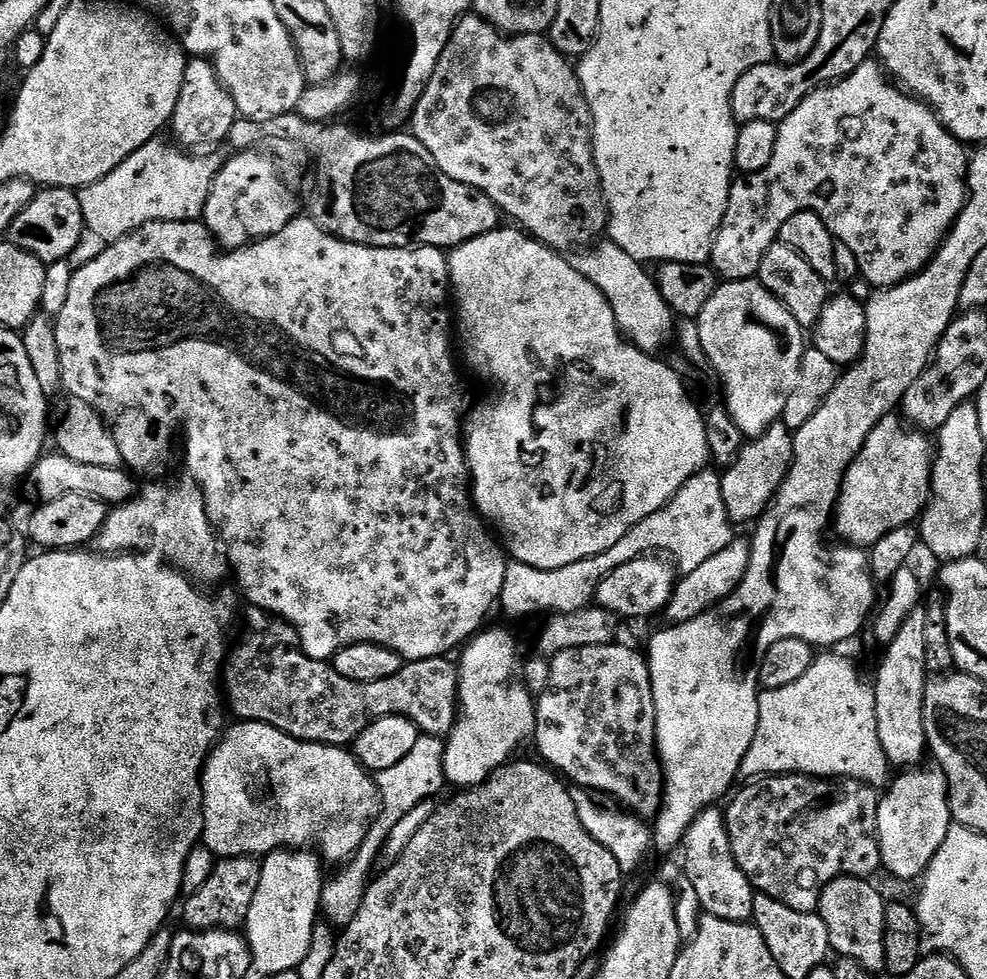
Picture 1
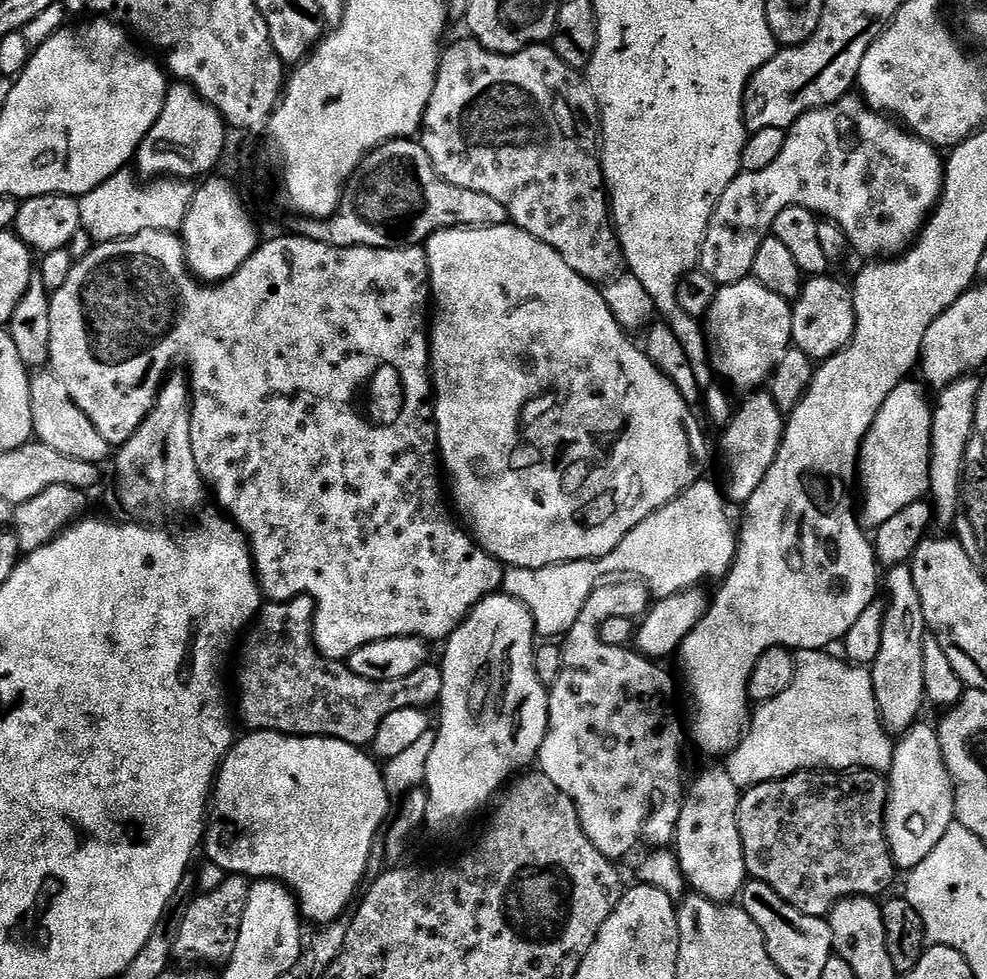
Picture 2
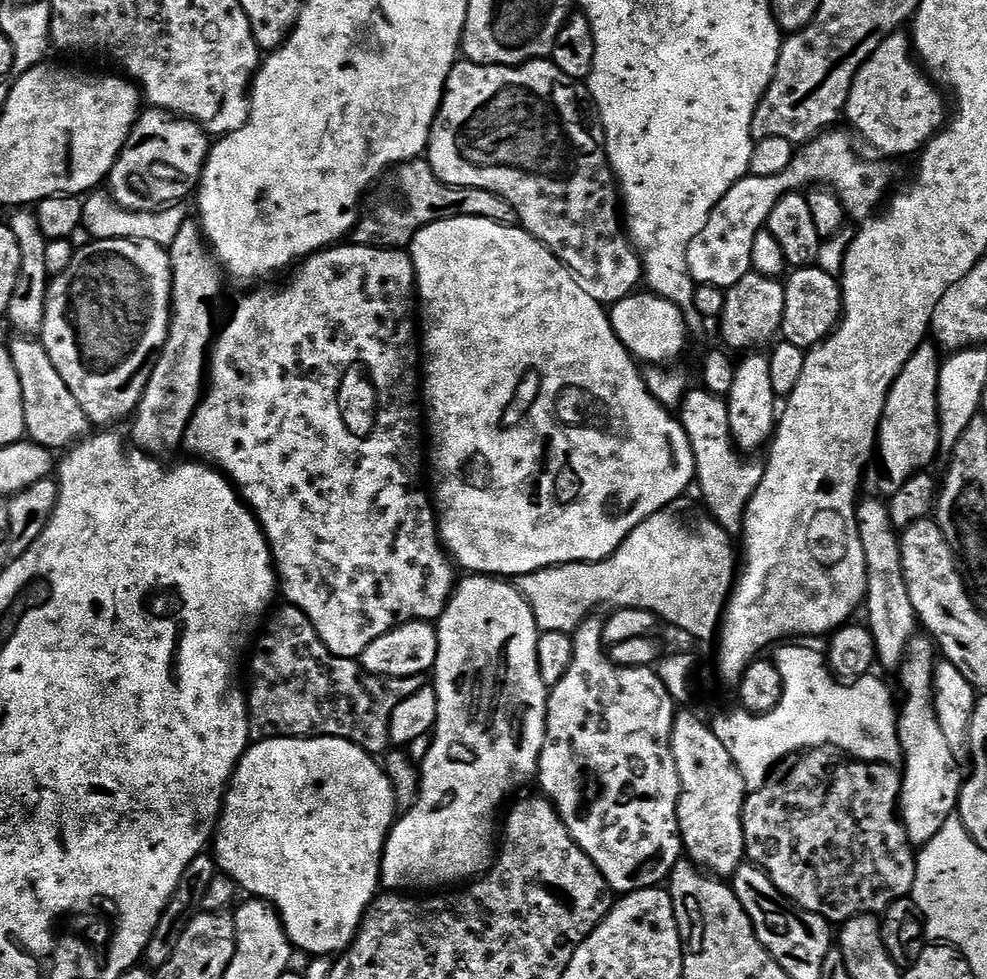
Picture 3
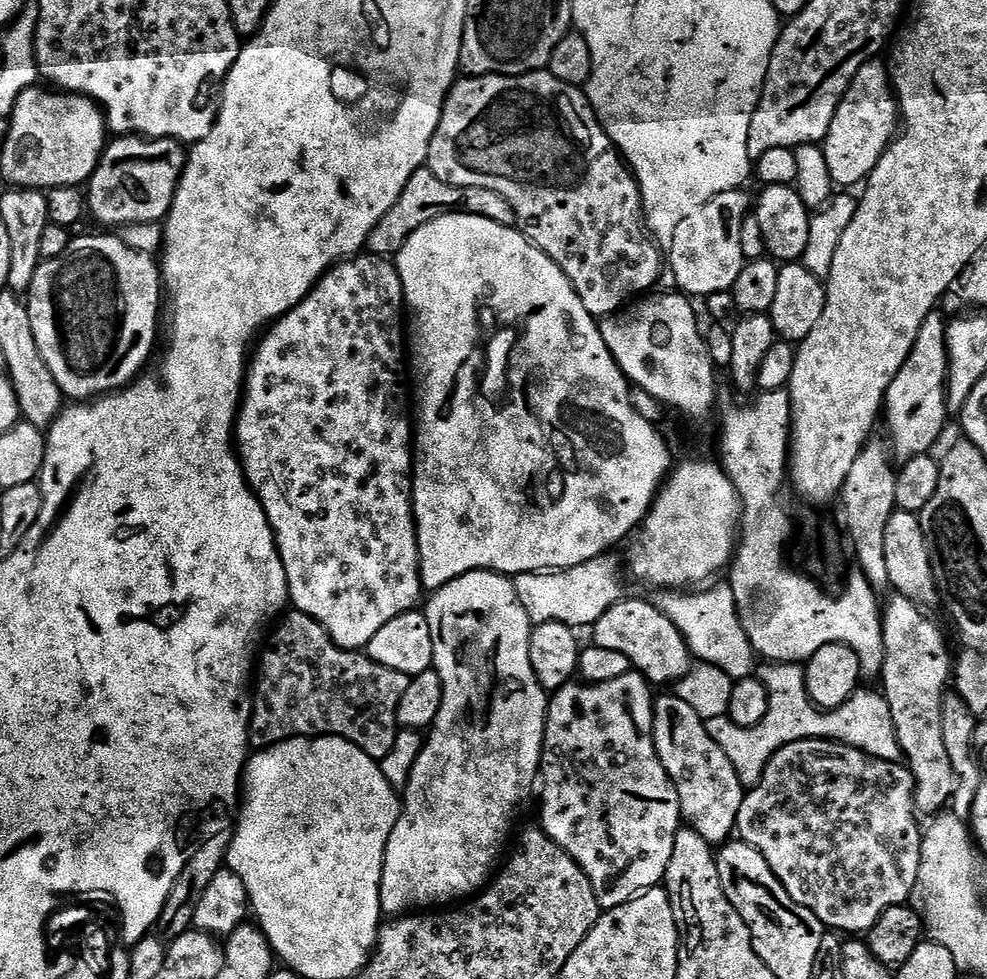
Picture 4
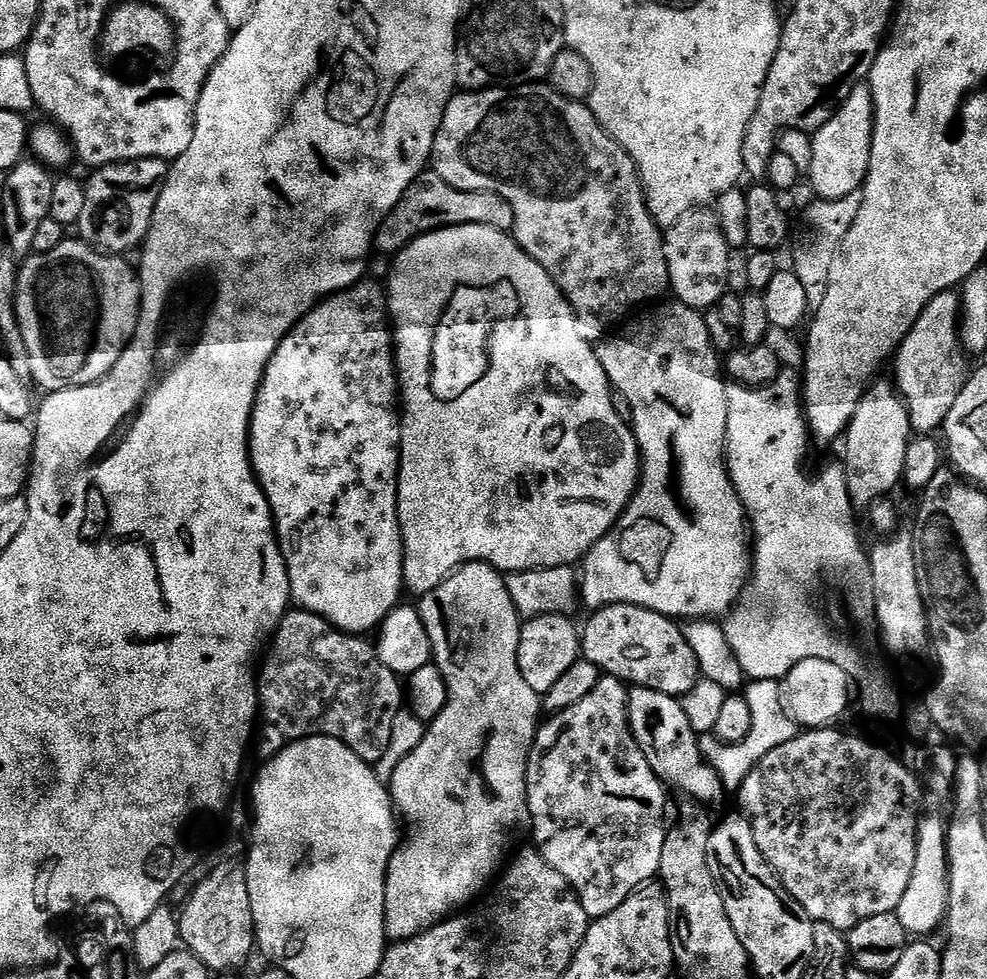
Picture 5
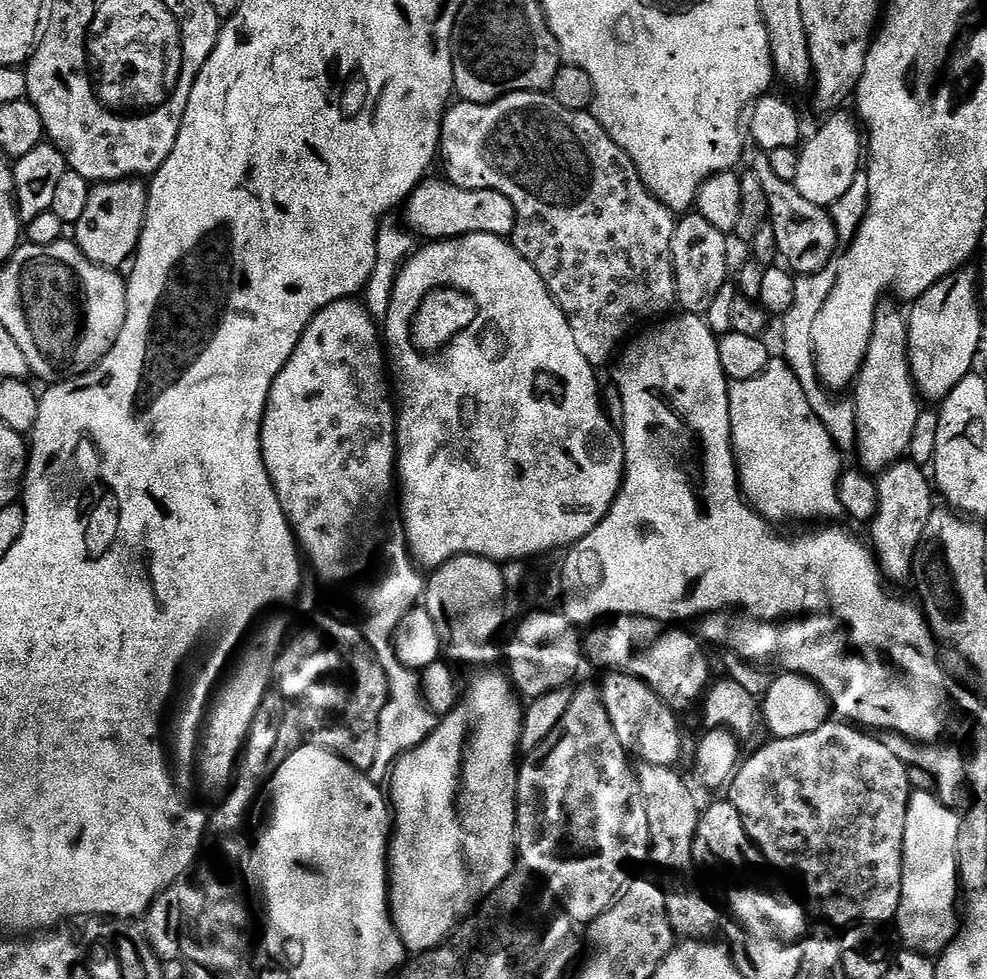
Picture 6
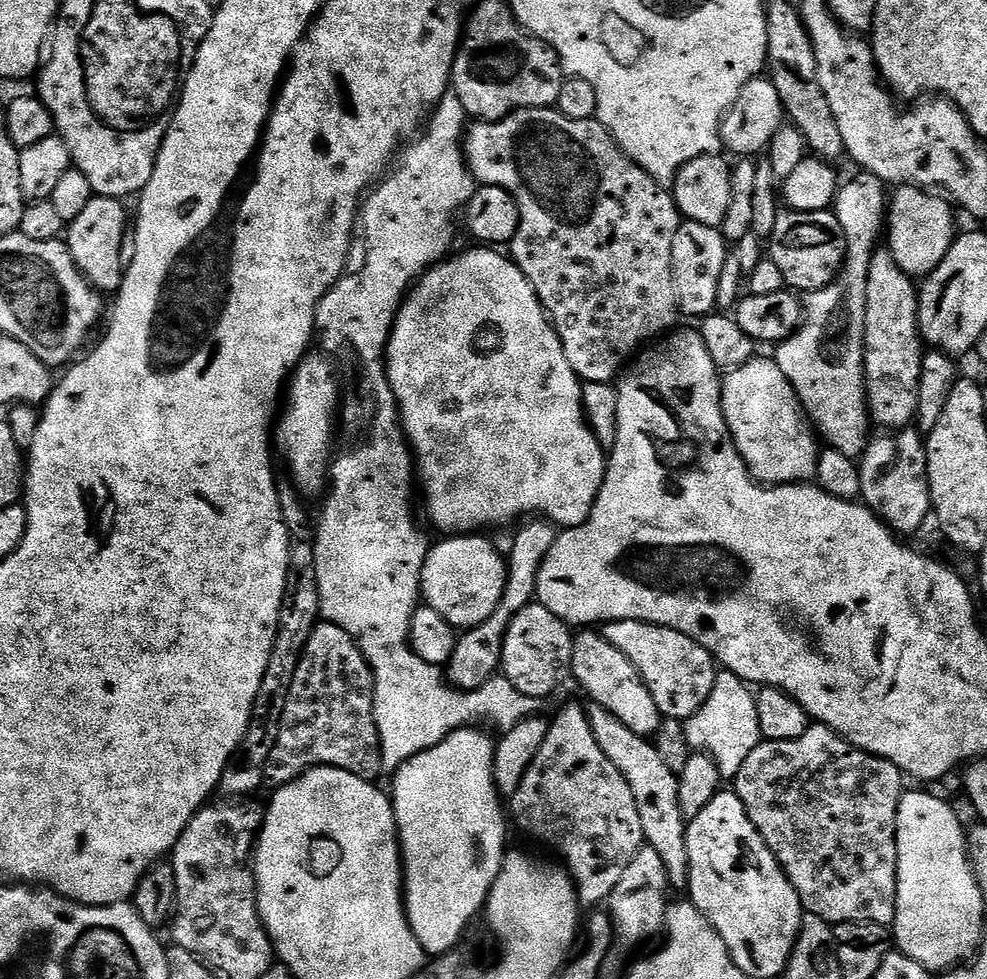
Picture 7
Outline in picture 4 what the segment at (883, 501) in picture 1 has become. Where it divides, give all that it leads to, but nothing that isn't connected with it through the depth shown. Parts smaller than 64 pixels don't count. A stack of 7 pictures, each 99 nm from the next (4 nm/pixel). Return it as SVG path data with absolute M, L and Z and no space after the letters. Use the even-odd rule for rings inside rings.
M939 311L930 313L926 322L922 322L922 330L918 330L914 350L910 350L906 362L902 362L902 370L898 370L894 382L890 382L888 395L884 397L883 411L886 416L888 412L887 435L897 461L929 455L936 439L944 432L944 423L950 419L947 333L945 317Z

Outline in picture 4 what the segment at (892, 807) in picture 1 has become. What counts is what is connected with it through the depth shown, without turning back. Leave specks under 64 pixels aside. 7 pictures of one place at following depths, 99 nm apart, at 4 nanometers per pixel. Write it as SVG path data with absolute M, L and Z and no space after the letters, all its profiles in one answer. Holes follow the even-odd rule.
M893 595L893 600L883 605L884 617L884 665L878 677L884 683L882 694L890 706L890 718L894 718L894 730L898 734L900 752L914 781L914 799L921 813L939 813L949 807L952 795L956 793L956 772L946 758L946 746L942 742L942 706L950 677L954 672L954 656L948 653L948 644L940 628L927 616L925 609L906 596Z

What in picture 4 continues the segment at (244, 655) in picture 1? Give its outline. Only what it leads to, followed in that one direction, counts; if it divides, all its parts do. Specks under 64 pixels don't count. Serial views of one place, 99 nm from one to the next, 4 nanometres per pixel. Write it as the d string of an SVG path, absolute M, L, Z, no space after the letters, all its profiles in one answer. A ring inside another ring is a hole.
M289 611L275 627L258 656L252 720L248 723L249 745L263 750L284 740L318 736L336 736L363 749L367 749L368 744L387 745L397 731L398 702L402 702L402 694L406 694L406 686L410 686L412 677L374 662L363 651L336 647L328 631L305 612Z

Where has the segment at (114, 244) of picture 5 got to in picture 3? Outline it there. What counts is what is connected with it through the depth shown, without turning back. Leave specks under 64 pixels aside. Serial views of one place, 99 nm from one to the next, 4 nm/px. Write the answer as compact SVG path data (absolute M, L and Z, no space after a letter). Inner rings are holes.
M159 110L141 115L106 181L110 195L127 212L159 212L197 191L208 161L210 137L199 124Z

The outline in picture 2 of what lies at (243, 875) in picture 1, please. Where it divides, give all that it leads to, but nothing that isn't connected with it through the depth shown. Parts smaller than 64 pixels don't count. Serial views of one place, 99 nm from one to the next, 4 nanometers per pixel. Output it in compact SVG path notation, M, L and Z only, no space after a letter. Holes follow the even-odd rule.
M225 875L222 886L213 892L197 895L192 903L183 909L184 917L179 917L180 929L175 943L175 959L180 960L221 960L227 962L238 946L238 930L242 930L242 914L246 914L246 902L250 898L253 881L246 876Z

